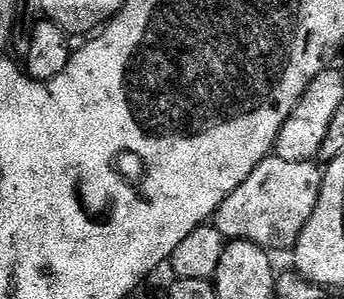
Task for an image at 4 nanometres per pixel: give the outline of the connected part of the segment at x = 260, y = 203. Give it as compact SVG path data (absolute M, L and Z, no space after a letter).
M276 156L265 158L248 180L220 204L212 225L227 240L251 242L271 252L289 251L298 243L300 232L304 224L308 224L322 191L323 171L314 165L313 161L280 160Z

